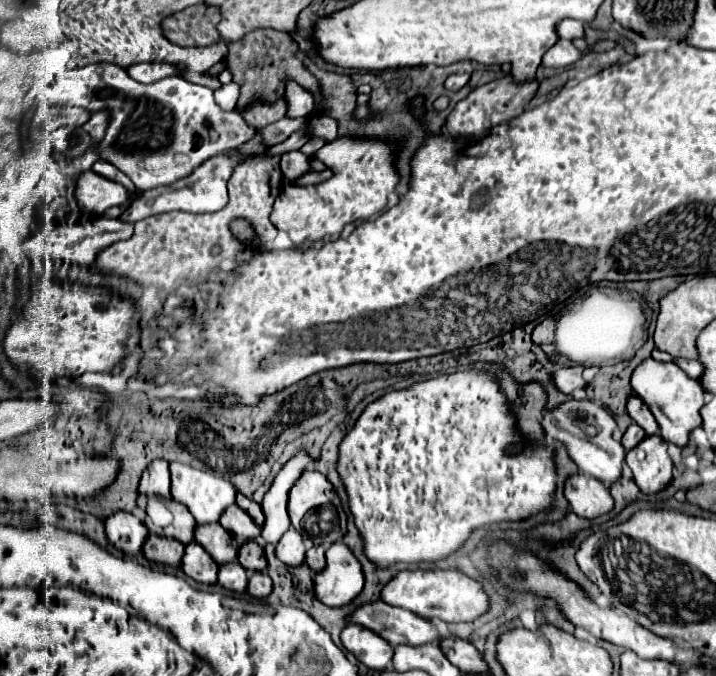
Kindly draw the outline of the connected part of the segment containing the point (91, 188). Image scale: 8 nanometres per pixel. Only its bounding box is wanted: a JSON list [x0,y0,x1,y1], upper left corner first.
[76,171,128,213]

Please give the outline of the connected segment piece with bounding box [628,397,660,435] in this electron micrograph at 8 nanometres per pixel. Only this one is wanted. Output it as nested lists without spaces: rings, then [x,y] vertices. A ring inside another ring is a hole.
[[[640,397],[628,399],[628,415],[630,415],[648,435],[654,435],[654,433],[660,431],[660,429],[658,429],[658,423],[656,423],[656,419],[654,419],[654,415],[650,413],[648,405],[646,405]]]

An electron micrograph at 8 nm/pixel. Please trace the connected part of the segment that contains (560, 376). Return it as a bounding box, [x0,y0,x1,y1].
[554,365,586,393]

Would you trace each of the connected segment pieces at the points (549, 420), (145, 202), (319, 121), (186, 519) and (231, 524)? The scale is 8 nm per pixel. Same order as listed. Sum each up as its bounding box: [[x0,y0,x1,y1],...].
[[544,401,626,485],[120,155,238,223],[310,115,336,141],[164,499,196,545],[220,505,260,545]]

